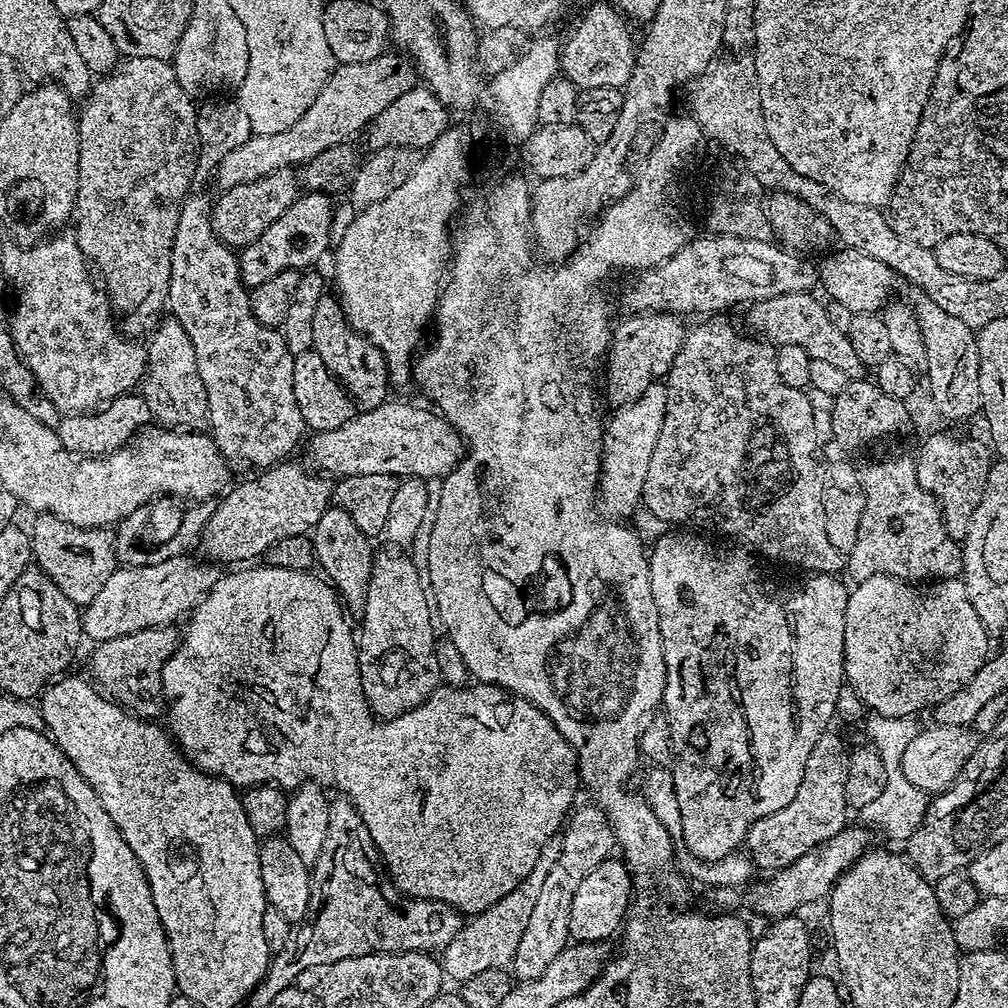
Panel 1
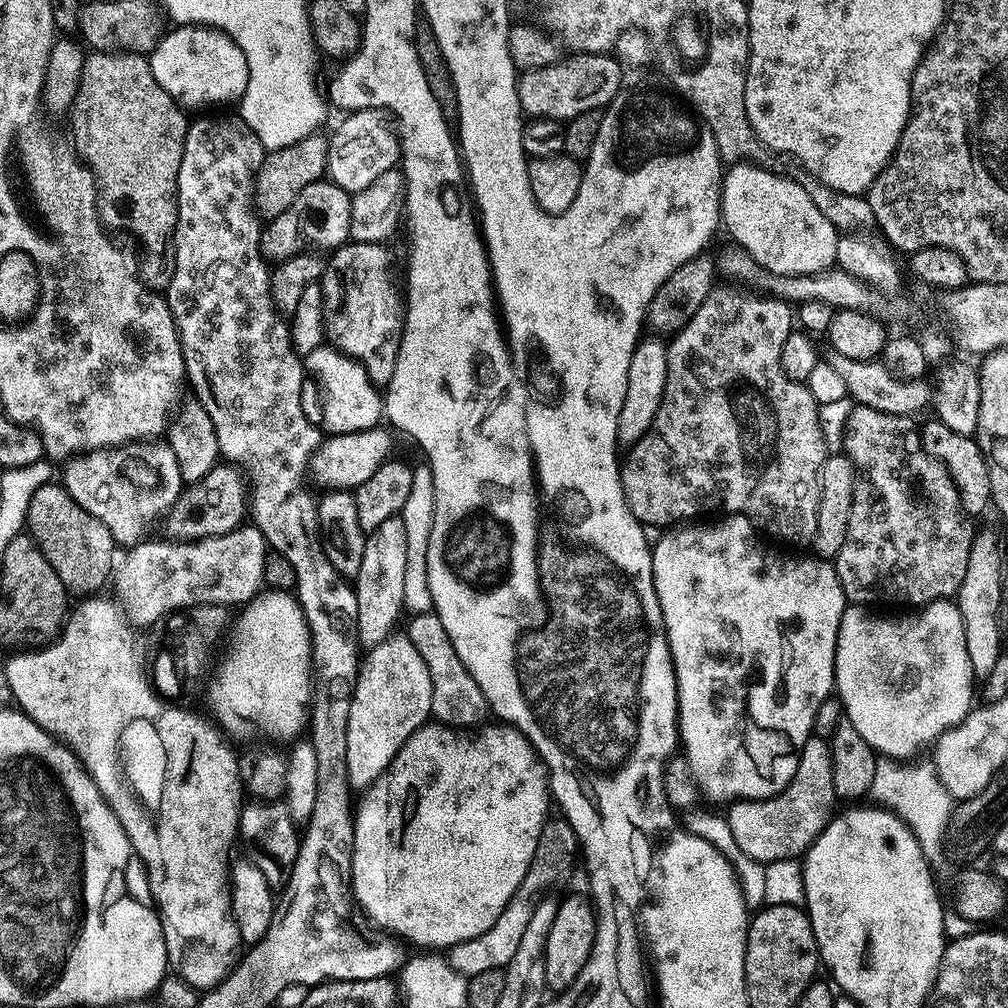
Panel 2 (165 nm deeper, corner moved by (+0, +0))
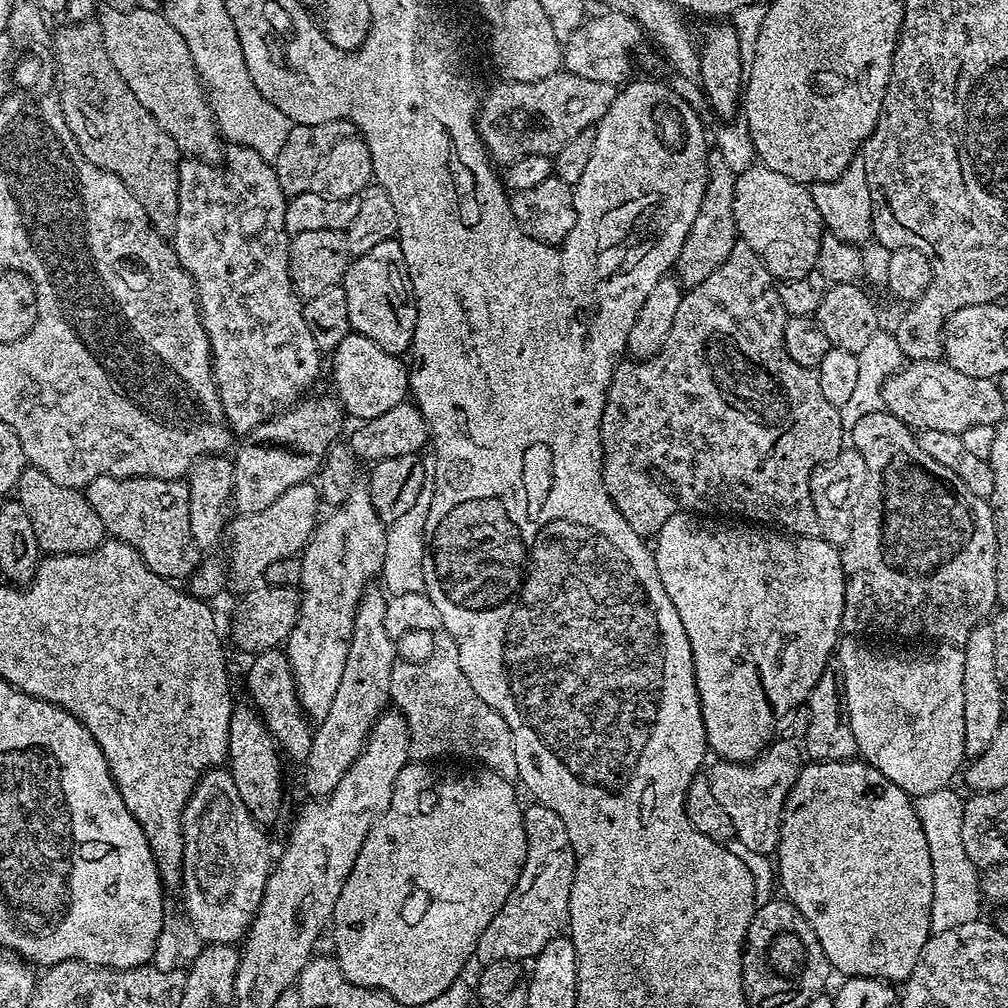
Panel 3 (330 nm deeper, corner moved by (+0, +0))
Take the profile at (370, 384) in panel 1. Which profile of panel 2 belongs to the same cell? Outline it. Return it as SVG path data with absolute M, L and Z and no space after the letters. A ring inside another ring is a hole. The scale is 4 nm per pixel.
M345 242L327 257L322 277L327 339L333 348L339 348L348 356L353 356L378 386L387 386L394 374L406 311L401 289L400 292L396 289L396 280L392 277L392 256L386 249L384 244Z

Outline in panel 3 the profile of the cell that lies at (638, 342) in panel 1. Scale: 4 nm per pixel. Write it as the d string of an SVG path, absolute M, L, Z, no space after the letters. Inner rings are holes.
M716 148L709 149L707 156L708 178L706 190L700 203L696 219L691 223L690 231L683 240L682 250L674 265L674 274L683 289L690 289L710 278L710 275L722 266L731 250L738 243L738 230L735 224L733 200L735 192L734 173L722 152Z

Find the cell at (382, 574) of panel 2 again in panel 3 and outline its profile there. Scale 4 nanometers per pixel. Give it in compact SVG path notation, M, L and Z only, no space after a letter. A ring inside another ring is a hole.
M369 586L354 618L354 630L350 642L350 654L346 654L346 666L342 669L342 683L334 694L334 702L326 718L315 725L310 754L302 765L304 788L309 797L326 798L342 782L342 774L364 749L370 730L380 713L390 704L392 690L392 667L396 661L396 647L386 634L386 606L388 600L379 587Z

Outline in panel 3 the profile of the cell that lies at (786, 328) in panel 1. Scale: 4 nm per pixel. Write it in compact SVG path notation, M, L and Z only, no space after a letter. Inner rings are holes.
M943 359L908 362L893 376L888 376L884 383L884 408L891 416L897 416L902 423L913 430L929 428L957 434L974 426L995 426L1006 416L1004 412L1006 402L995 379L970 378L970 374L962 374L954 370L954 366Z

